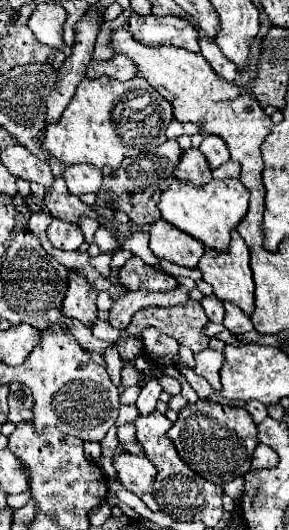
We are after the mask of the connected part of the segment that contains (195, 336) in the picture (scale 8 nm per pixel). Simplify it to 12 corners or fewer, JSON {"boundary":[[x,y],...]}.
{"boundary":[[194,299],[170,309],[132,315],[128,337],[142,341],[146,327],[202,351],[208,317]]}

